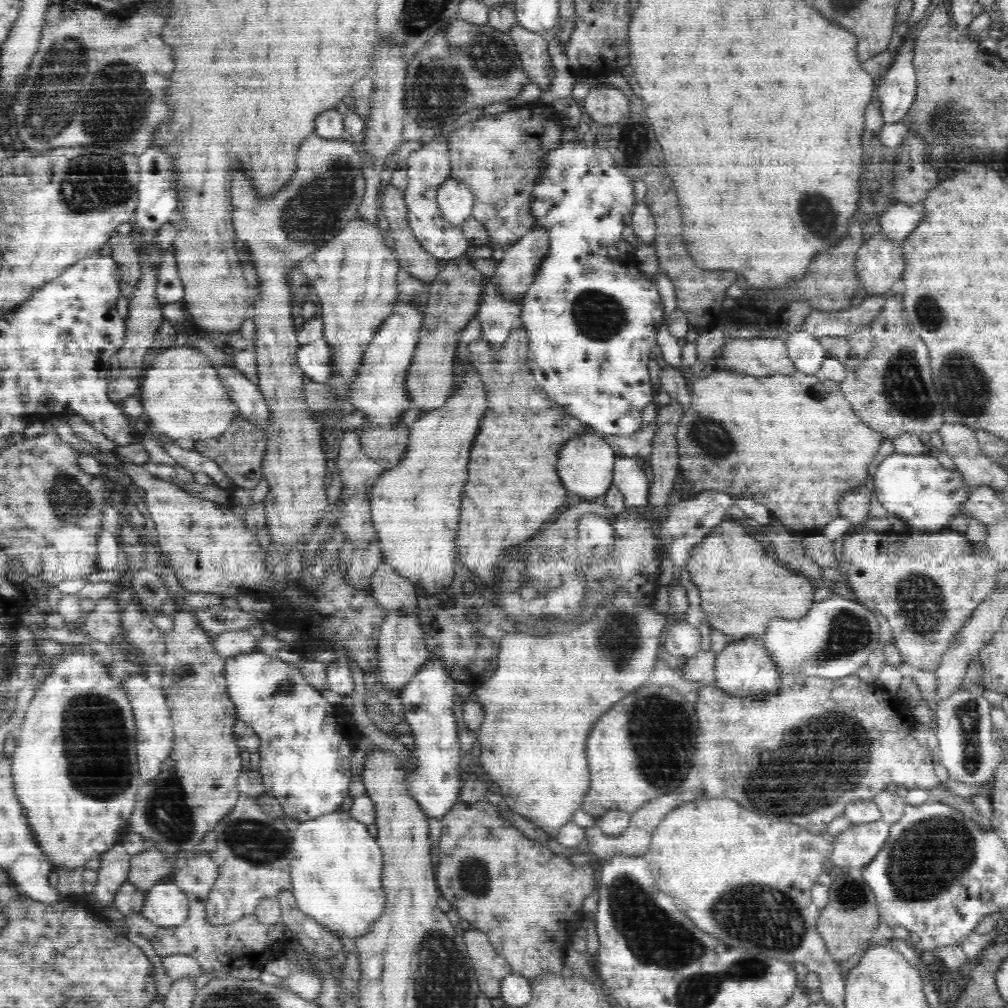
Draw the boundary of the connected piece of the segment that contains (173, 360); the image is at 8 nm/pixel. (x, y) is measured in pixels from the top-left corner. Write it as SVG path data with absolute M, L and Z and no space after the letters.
M179 341L170 348L160 349L159 354L152 360L152 366L145 369L144 381L139 389L140 401L143 410L148 413L150 423L158 428L162 438L172 443L212 439L212 436L222 434L238 413L237 406L232 402L222 381L218 379L216 369L195 348L186 346L186 343Z

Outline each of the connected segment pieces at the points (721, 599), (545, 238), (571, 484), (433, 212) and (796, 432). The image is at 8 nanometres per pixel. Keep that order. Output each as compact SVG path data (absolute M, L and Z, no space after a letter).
M727 518L694 547L691 559L685 568L700 590L703 612L711 628L721 630L732 638L739 638L744 634L762 636L769 627L770 620L796 619L804 616L815 603L814 594L818 588L817 580L793 570L790 572L784 566L780 566L776 560L772 560L772 556L766 555L765 543L754 539L744 527L745 524Z
M536 224L505 249L503 259L490 277L501 288L501 292L507 296L525 294L550 250L551 238L547 226Z
M582 433L569 440L568 444L564 444L564 448L558 456L556 468L558 468L558 476L564 484L564 488L592 500L596 496L605 495L613 486L617 458L613 449L605 444L599 433Z
M433 138L427 144L422 144L420 150L411 151L406 167L409 183L403 197L409 210L410 226L422 246L444 261L456 258L471 249L464 239L463 231L460 231L458 227L444 223L437 205L437 192L444 181L447 181L451 176L451 156L447 139Z
M798 369L794 370L792 374L776 373L766 377L742 376L722 370L707 370L705 372L698 372L697 379L693 384L693 399L689 409L685 410L684 416L681 418L677 428L677 442L679 459L679 477L681 479L688 478L693 482L693 490L688 496L702 493L703 491L714 489L724 491L732 497L752 498L756 503L766 504L772 510L774 520L780 520L782 525L792 532L800 530L810 530L818 528L821 532L824 527L828 526L830 522L840 517L840 510L838 510L838 502L844 500L846 494L866 486L866 478L868 478L868 468L874 460L874 456L878 454L884 436L880 430L870 428L864 420L860 420L852 408L852 404L846 400L846 395L842 392L841 384L834 380L830 380L820 374L807 375L800 372Z

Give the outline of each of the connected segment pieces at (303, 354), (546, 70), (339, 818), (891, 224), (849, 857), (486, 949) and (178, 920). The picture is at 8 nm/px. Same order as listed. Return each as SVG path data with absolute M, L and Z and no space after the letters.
M322 336L314 343L299 348L298 364L314 382L327 383L335 379L335 352L333 346Z
M514 26L507 34L514 39L519 57L520 67L528 79L541 88L550 84L555 69L549 55L547 39L540 33L528 30L522 26Z
M341 807L332 812L326 812L300 822L293 831L291 860L291 890L298 901L299 907L318 923L328 926L332 933L345 935L349 940L354 940L369 928L378 914L384 908L384 889L380 882L382 872L382 850L377 838L368 831L366 823L356 820L350 811Z
M918 200L914 204L898 201L889 207L881 216L881 232L888 238L903 242L916 227L927 219L928 209Z
M882 819L853 825L836 838L832 862L844 872L861 870L882 850L890 836L891 825Z
M472 928L466 931L462 938L467 944L468 955L472 958L472 965L476 969L481 992L499 1004L502 979L512 973L512 969L504 957L492 947L484 932Z
M172 878L158 881L147 892L141 912L158 927L176 927L188 919L188 895Z

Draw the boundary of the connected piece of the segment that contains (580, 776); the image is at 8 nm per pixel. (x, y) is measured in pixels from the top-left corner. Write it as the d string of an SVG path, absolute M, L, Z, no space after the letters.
M618 594L617 598L604 606L589 623L571 626L564 632L541 637L517 628L513 633L507 633L499 644L497 669L474 691L485 708L485 717L476 735L487 785L500 793L510 812L519 813L548 832L556 832L572 822L576 810L582 808L591 787L588 755L584 748L588 730L595 727L598 718L610 710L614 702L634 692L650 676L658 656L660 634L670 624L666 614L634 605L632 597Z

